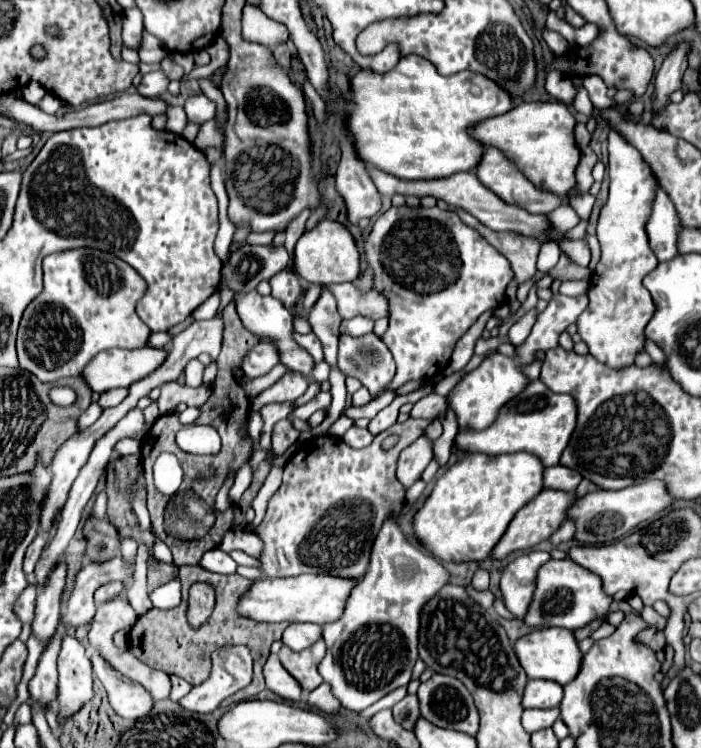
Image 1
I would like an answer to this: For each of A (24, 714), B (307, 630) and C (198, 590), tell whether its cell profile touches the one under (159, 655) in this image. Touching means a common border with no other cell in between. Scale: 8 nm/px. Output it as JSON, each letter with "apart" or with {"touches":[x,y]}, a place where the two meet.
{"A":"apart","B":{"touches":[284,630]},"C":{"touches":[188,598]}}

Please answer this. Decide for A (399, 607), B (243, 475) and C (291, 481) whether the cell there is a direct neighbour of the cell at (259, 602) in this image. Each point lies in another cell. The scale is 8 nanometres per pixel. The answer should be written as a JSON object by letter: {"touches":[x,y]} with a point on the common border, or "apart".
{"A":{"touches":[343,606]},"B":"apart","C":{"touches":[311,573]}}

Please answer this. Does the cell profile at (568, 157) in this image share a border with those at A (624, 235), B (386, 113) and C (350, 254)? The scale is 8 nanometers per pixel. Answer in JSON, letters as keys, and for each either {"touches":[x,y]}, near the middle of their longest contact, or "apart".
{"A":"apart","B":{"touches":[487,119]},"C":"apart"}

